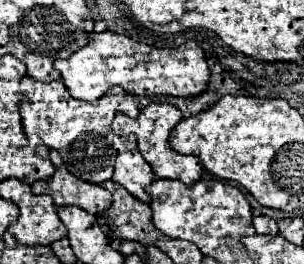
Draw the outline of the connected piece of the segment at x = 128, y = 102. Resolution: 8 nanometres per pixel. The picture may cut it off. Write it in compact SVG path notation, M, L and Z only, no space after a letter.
M51 81L37 85L37 89L33 93L27 93L25 97L27 101L19 103L25 135L31 137L31 133L35 133L47 147L57 149L65 161L65 167L83 181L101 183L111 179L117 153L135 149L133 141L121 139L111 131L111 121L117 111L129 117L139 115L135 97L121 87L111 87L109 93L95 99L93 103L87 103L73 99L61 81Z

